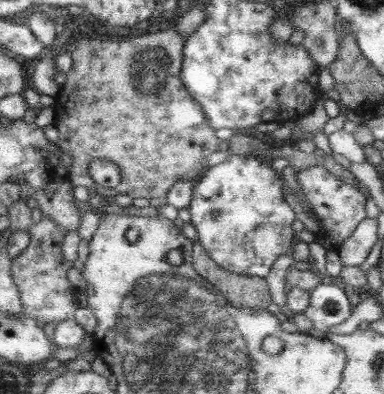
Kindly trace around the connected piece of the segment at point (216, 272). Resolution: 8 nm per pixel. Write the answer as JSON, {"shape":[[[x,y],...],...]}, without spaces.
{"shape":[[[199,240],[194,241],[194,269],[209,279],[236,307],[265,309],[272,300],[268,279],[247,274],[235,274],[219,266]]]}

